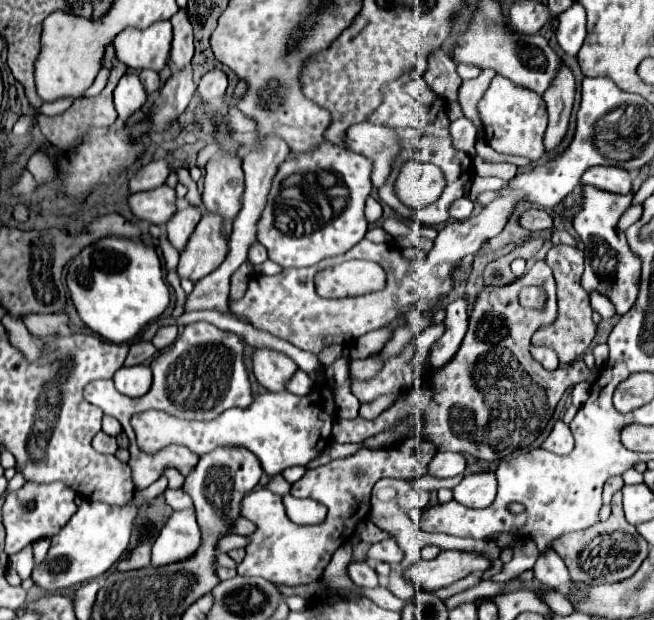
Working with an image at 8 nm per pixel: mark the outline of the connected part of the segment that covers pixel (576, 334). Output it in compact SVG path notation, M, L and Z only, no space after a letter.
M554 245L546 253L546 263L550 265L554 279L556 279L556 285L558 285L560 317L556 319L554 325L548 325L548 327L542 327L540 331L536 331L536 335L532 337L532 345L554 349L558 353L560 363L568 365L588 349L588 345L590 345L590 341L594 339L594 333L596 333L596 323L592 319L590 299L588 299L588 293L580 285L580 277L584 273L584 253L578 247Z

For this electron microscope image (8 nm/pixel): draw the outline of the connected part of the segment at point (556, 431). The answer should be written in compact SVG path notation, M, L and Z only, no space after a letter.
M556 421L552 433L548 435L548 439L542 443L542 447L546 451L552 451L556 455L568 455L574 447L574 439L570 433L570 427L564 421Z

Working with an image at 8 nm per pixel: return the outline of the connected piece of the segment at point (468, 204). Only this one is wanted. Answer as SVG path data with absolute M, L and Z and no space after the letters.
M460 197L450 205L450 219L458 219L458 221L466 219L466 217L470 217L472 209L474 209L474 203L466 197Z

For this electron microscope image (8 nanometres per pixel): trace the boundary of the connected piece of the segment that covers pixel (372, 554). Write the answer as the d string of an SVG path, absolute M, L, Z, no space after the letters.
M384 539L374 543L368 549L368 559L370 561L384 561L390 565L398 565L404 559L404 551L398 547L398 543L394 539Z

